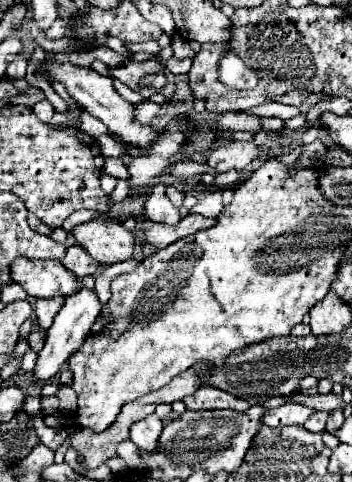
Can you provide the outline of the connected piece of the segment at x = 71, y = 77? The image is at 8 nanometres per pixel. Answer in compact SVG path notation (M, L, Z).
M47 64L45 72L51 76L51 80L63 82L69 96L81 108L85 108L89 114L99 118L109 128L111 134L117 134L123 142L149 148L149 144L151 144L151 140L155 136L155 130L151 126L143 126L143 124L133 122L133 106L115 92L109 76L101 76L91 68L81 68L81 66L73 66L73 64Z

